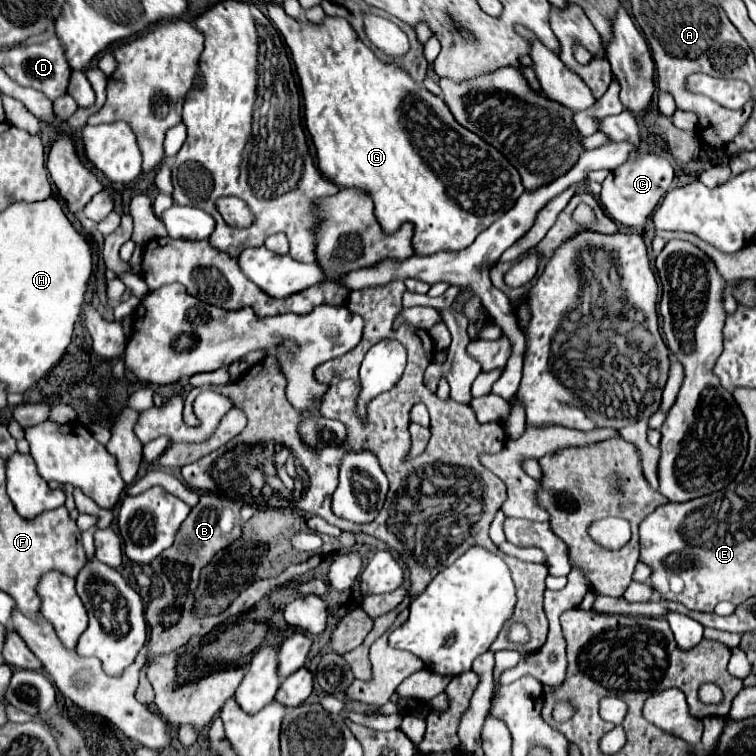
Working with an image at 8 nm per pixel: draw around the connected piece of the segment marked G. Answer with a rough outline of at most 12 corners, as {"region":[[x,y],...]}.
{"region":[[268,4],[318,170],[418,256],[468,248],[518,170],[346,18]]}

